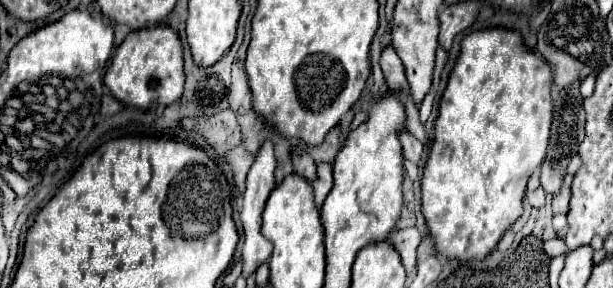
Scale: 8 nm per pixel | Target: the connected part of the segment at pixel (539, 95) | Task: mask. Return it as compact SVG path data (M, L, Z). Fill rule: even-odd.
M484 29L462 39L460 57L440 99L434 141L422 175L422 215L438 255L450 261L482 261L522 215L526 183L532 171L544 161L550 139L550 75L550 65L528 51L514 31Z

